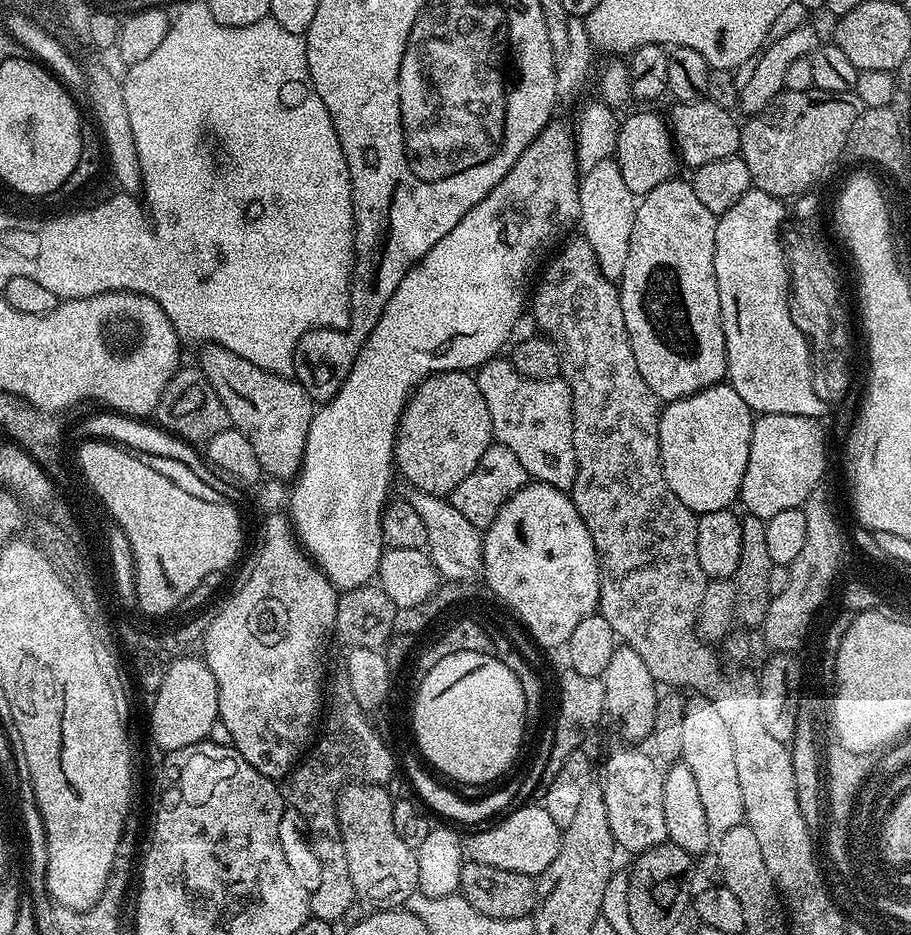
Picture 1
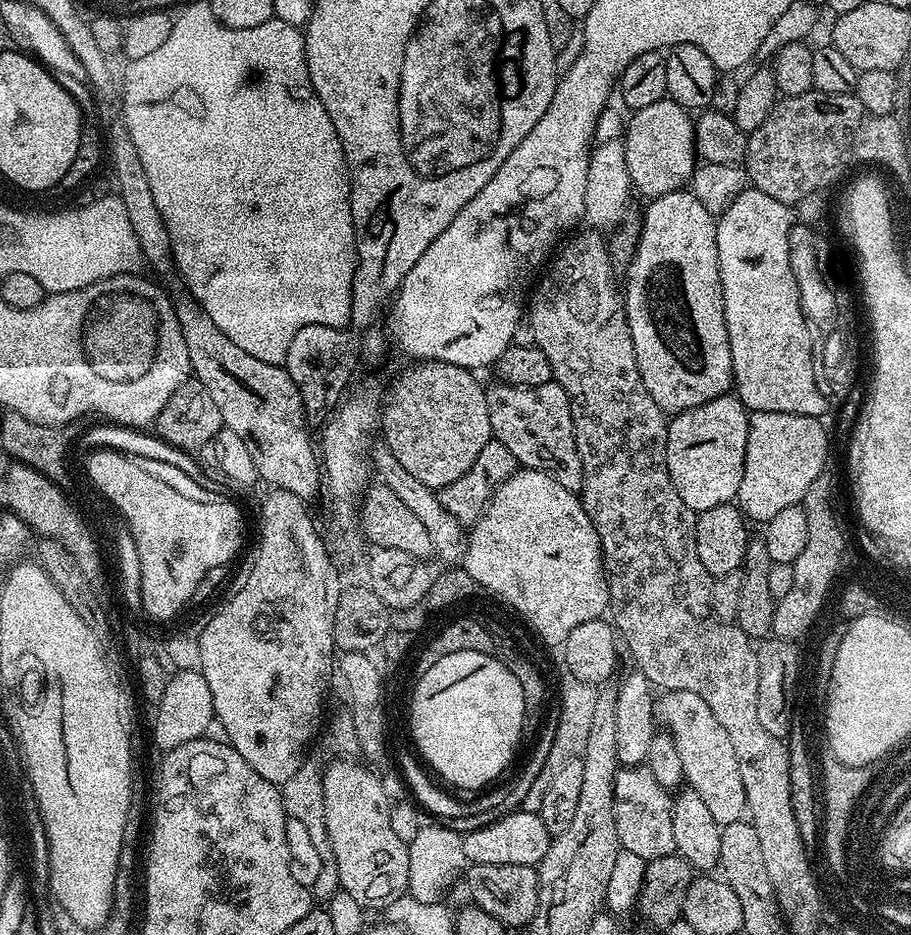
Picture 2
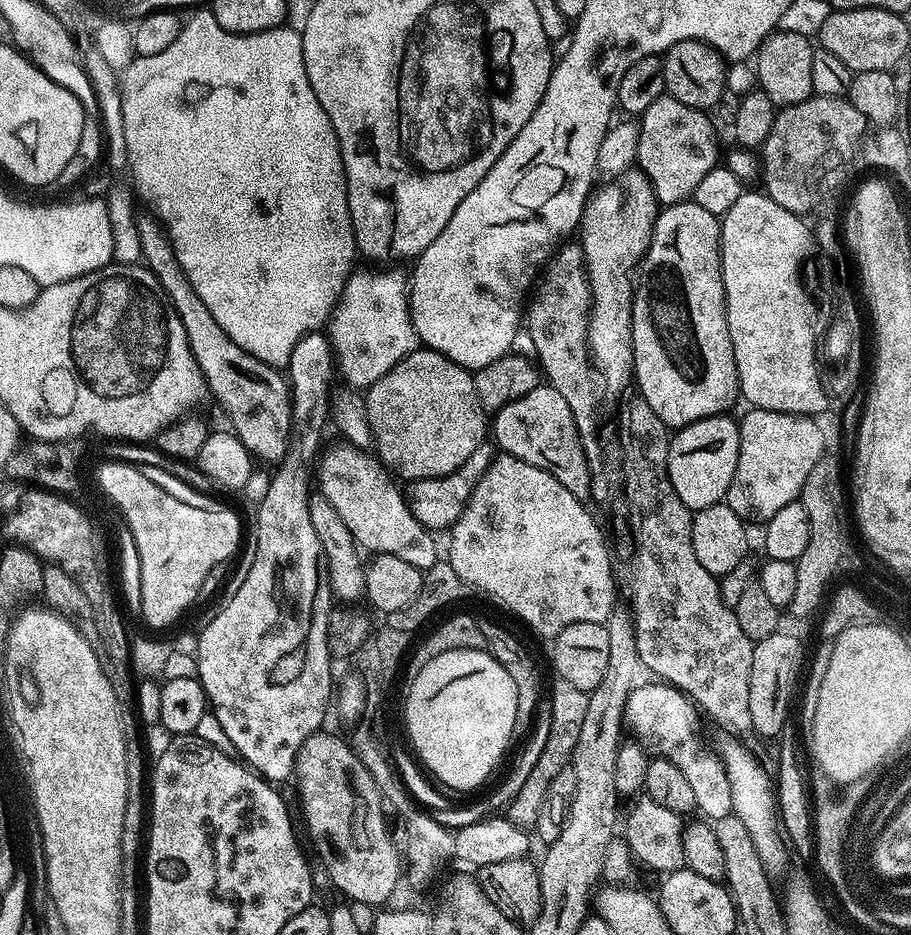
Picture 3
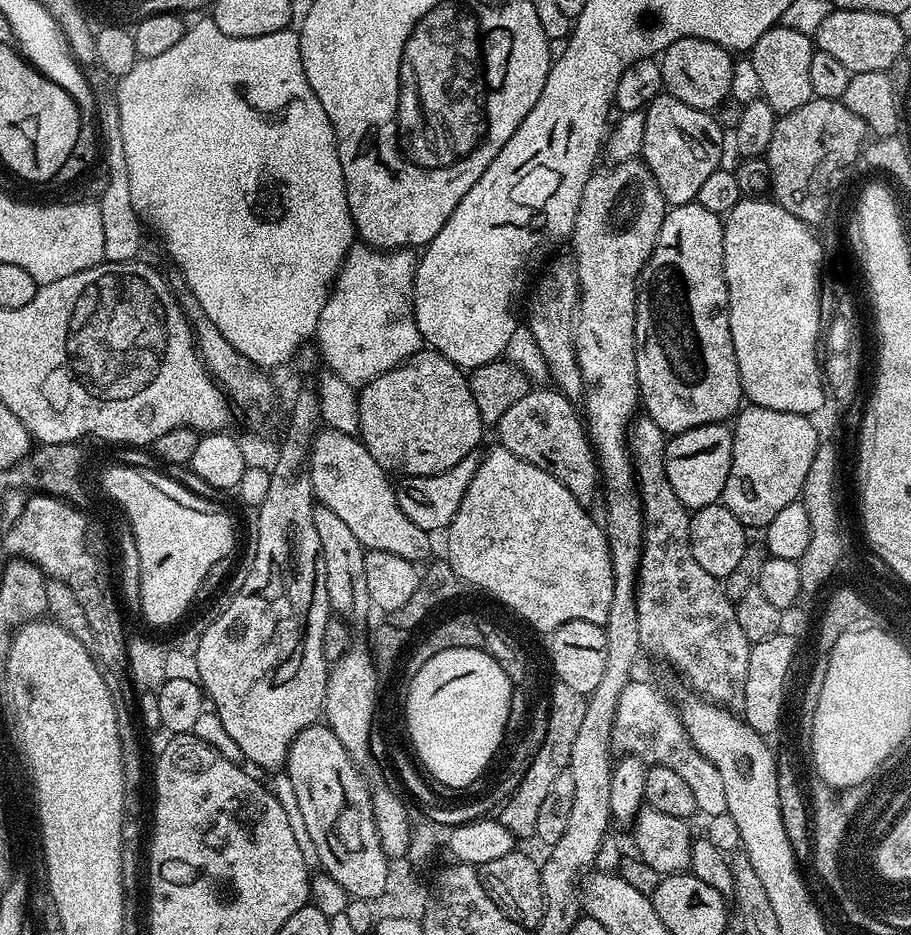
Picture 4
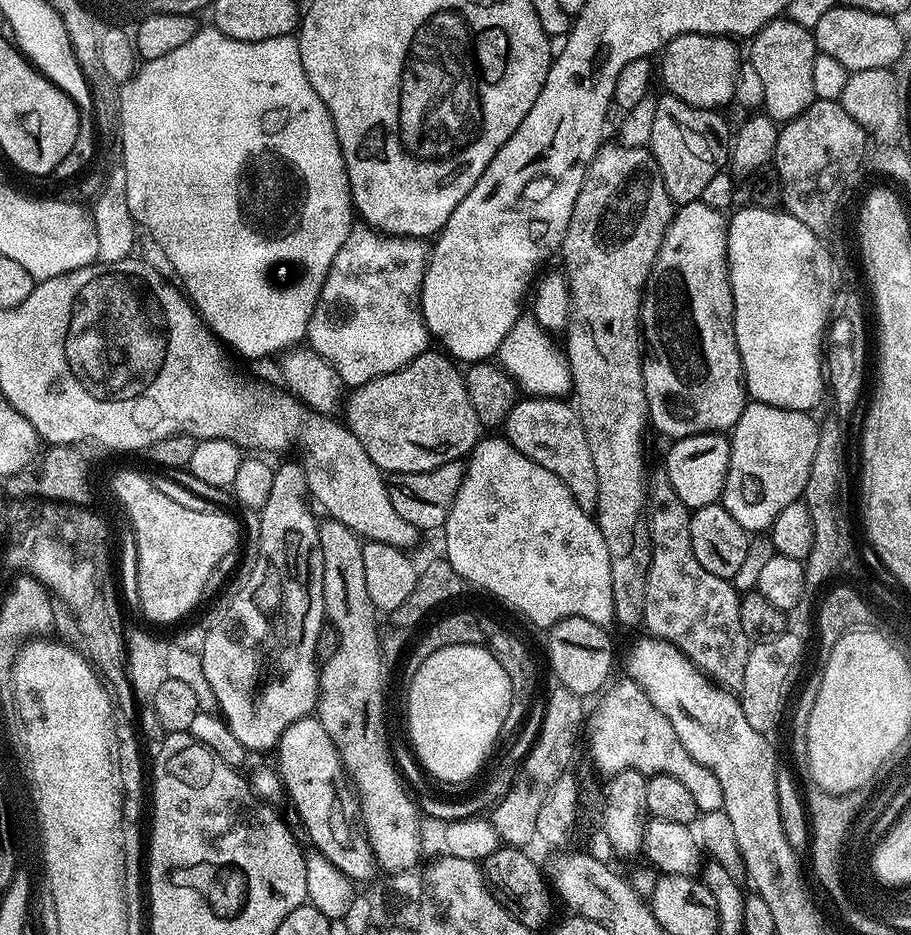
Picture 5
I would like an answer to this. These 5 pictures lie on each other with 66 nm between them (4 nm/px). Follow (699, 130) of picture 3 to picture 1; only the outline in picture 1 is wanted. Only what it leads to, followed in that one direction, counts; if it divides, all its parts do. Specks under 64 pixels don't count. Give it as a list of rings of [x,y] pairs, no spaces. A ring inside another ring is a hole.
[[[636,112],[619,121],[617,146],[614,159],[622,172],[622,179],[639,198],[645,196],[654,186],[673,179],[672,172],[678,165],[678,153],[672,139],[672,130],[667,119],[656,112]]]

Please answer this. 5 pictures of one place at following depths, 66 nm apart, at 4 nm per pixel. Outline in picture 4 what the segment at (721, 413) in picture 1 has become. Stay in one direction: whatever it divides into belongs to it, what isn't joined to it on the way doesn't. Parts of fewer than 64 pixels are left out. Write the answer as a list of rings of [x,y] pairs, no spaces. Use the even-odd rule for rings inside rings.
[[[724,422],[675,433],[664,446],[666,478],[670,478],[674,494],[690,510],[705,508],[723,497],[731,461],[732,428]]]

